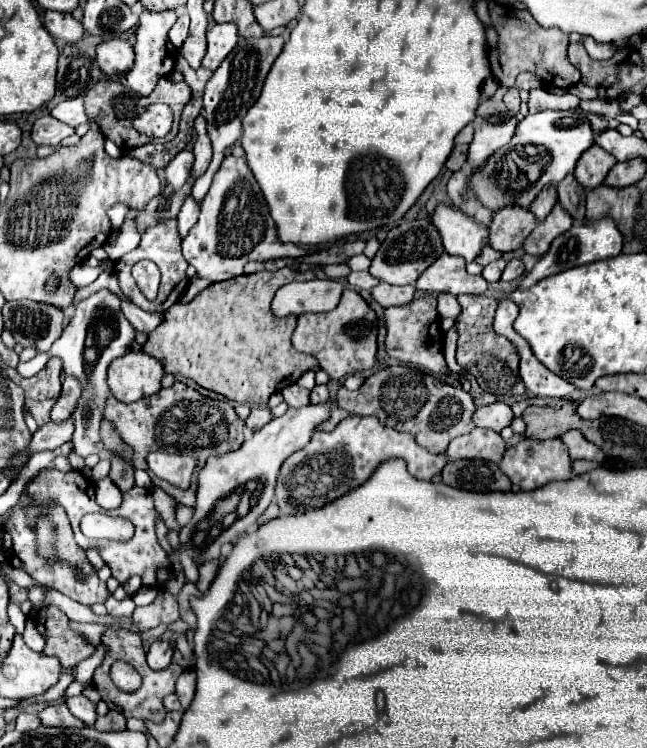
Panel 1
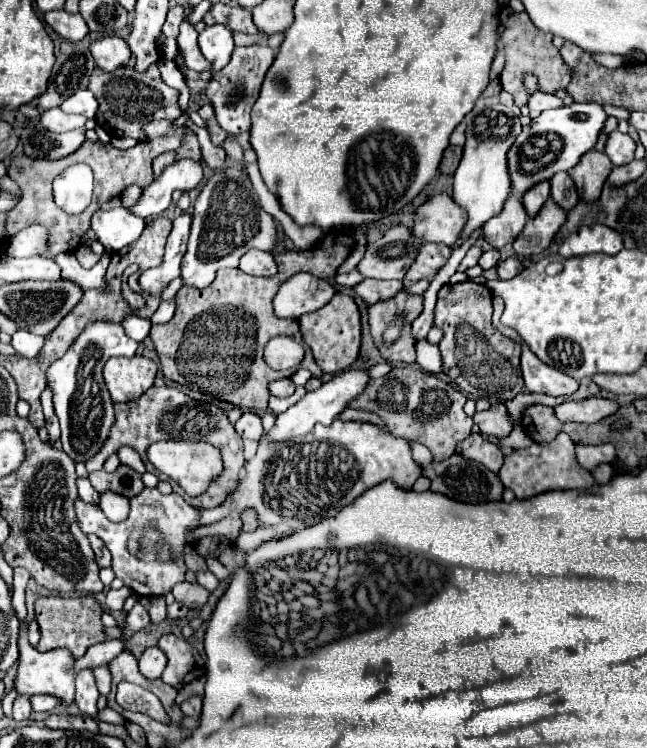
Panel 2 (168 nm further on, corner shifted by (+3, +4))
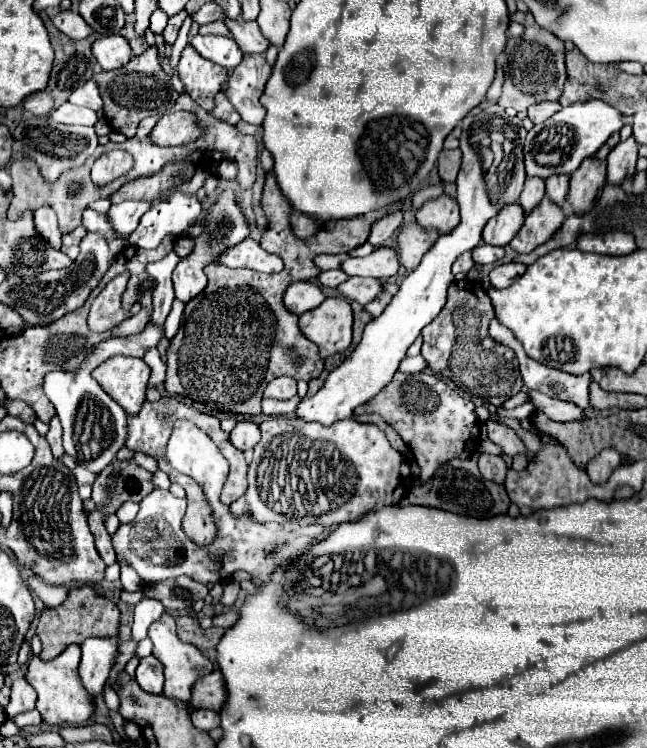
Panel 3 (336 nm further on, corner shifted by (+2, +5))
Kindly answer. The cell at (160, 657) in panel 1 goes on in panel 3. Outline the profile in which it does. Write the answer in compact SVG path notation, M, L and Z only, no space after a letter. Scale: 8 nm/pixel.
M153 655L139 661L135 679L143 691L153 693L153 695L163 693L163 665Z

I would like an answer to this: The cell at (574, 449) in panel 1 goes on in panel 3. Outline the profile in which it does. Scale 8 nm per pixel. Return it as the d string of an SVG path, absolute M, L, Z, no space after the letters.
M607 449L603 451L599 457L595 457L593 461L589 461L587 465L587 475L593 483L601 485L609 479L609 475L621 465L621 455L615 451L615 449Z

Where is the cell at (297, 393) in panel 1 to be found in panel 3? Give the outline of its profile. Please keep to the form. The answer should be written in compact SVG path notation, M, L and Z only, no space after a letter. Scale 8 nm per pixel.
M277 377L265 389L265 397L271 399L291 399L295 395L297 395L297 381L293 377Z

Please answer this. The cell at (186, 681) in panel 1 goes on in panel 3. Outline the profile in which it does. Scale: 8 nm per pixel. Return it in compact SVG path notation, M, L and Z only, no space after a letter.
M197 709L193 715L191 715L191 721L197 729L201 731L211 731L215 727L219 727L219 713L211 711L211 709Z

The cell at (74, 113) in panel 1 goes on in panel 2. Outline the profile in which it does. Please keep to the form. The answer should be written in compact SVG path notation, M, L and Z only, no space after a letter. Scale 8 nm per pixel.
M78 90L70 98L60 104L60 110L66 114L84 114L86 118L94 118L98 102L90 90Z

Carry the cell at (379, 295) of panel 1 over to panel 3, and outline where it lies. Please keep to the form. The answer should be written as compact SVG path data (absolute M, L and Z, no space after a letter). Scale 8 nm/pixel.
M349 277L343 285L337 287L337 291L347 299L357 301L359 305L367 305L381 293L381 283L373 277Z

